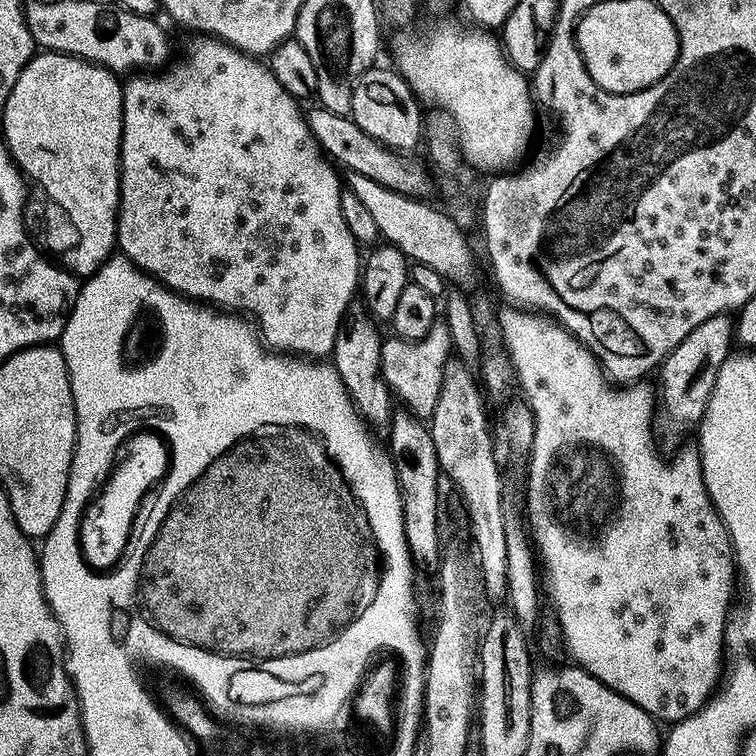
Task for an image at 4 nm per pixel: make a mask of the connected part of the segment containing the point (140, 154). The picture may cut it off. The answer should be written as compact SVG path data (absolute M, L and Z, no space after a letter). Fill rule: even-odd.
M196 34L191 38L193 40L189 42L184 57L176 65L173 63L163 70L132 74L123 81L120 213L116 215L119 251L134 266L173 292L232 314L247 314L258 325L259 335L269 349L281 354L295 354L300 358L331 357L332 347L350 311L352 295L357 295L362 275L361 249L350 234L350 226L346 226L346 218L342 218L341 177L340 180L336 177L337 169L333 161L325 157L312 136L301 101L291 96L282 82L274 78L271 67L263 59L250 56L225 40L217 40L212 36Z

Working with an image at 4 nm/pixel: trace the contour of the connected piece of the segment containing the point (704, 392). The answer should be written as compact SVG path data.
M731 315L712 316L706 322L702 322L702 326L698 326L698 330L690 330L690 334L686 334L686 338L682 338L682 342L672 351L671 354L665 356L659 365L660 372L660 392L658 388L658 400L664 403L664 409L658 412L658 428L670 435L676 436L679 432L684 432L688 427L699 425L704 419L704 412L708 409L710 402L710 394L714 390L714 382L716 375L722 365L728 361L730 353L733 351L734 345L734 320Z

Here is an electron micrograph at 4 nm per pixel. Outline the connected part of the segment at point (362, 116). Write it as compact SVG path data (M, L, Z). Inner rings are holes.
M373 66L358 78L353 90L351 117L359 128L366 130L366 134L370 134L379 144L408 154L422 140L422 104L400 73L388 68Z

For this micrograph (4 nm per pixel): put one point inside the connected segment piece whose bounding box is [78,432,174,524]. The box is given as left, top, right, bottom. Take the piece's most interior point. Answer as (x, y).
(146, 464)

